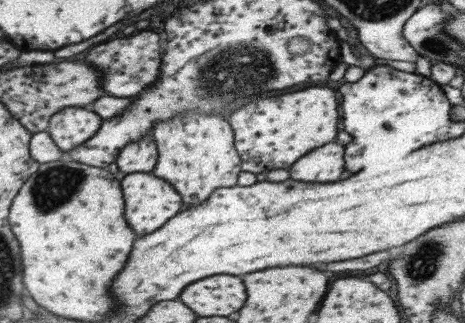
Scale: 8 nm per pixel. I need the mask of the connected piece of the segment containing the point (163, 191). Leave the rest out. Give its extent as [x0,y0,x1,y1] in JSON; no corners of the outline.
[120,173,182,237]

